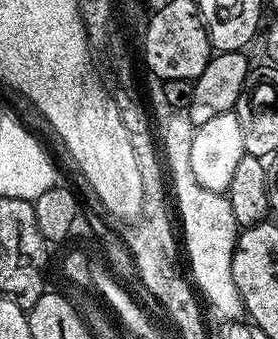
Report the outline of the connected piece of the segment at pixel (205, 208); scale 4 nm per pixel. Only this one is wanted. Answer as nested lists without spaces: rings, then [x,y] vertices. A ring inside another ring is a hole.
[[[173,113],[169,120],[165,123],[165,151],[163,147],[163,159],[167,164],[167,175],[171,180],[171,195],[175,200],[177,198],[177,209],[175,205],[175,211],[181,214],[181,231],[185,234],[185,241],[183,237],[183,255],[187,260],[189,258],[189,269],[187,267],[188,274],[191,276],[191,283],[196,290],[196,293],[204,302],[207,304],[209,302],[209,307],[214,311],[215,314],[218,315],[218,320],[221,321],[241,321],[246,318],[247,312],[245,309],[245,302],[243,301],[243,297],[239,293],[239,285],[235,285],[235,277],[231,277],[231,257],[235,251],[235,245],[237,244],[237,237],[239,234],[239,228],[237,226],[237,222],[235,221],[235,213],[231,213],[231,201],[229,200],[228,194],[212,191],[211,189],[203,189],[203,185],[199,185],[199,181],[195,181],[195,173],[191,173],[191,143],[193,141],[193,132],[195,130],[193,126],[193,122],[190,121],[188,114],[185,113]]]

